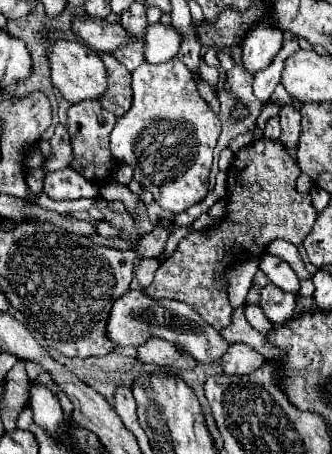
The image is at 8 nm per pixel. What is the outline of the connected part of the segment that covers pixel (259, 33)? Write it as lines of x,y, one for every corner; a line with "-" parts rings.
271,21
257,23
243,43
243,67
249,75
255,75
271,65
283,45
283,33
271,25

